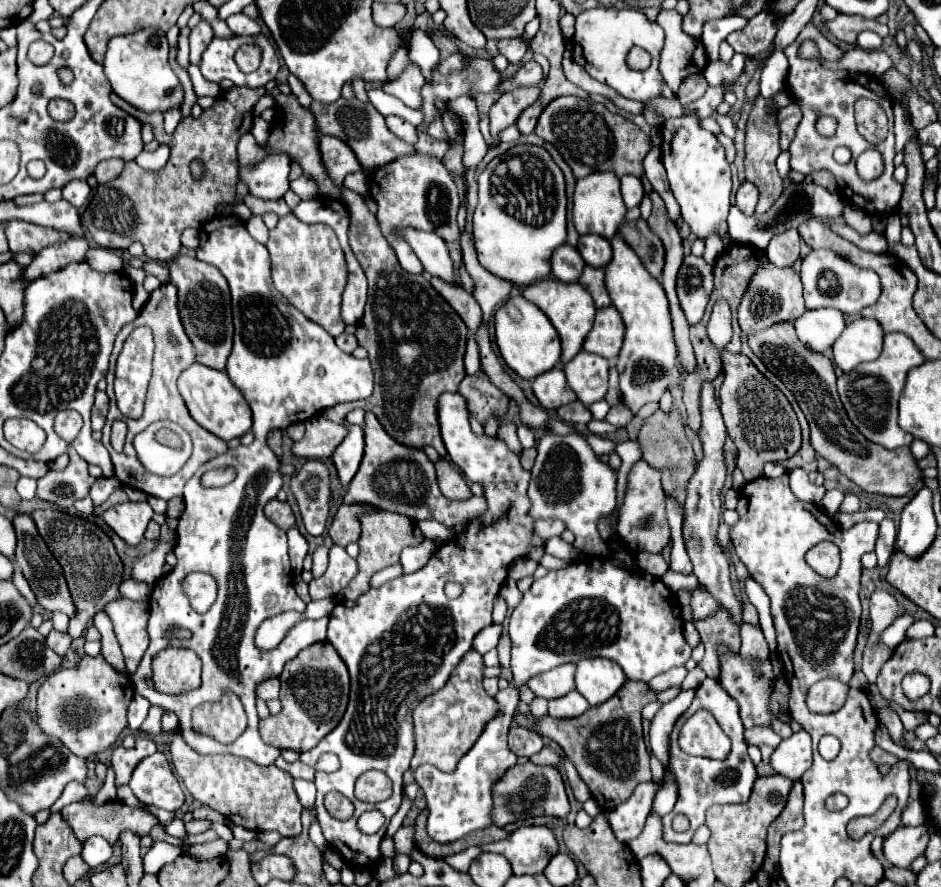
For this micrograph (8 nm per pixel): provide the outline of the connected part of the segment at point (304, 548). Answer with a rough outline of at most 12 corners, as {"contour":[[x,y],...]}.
{"contour":[[297,525],[287,531],[291,568],[303,571],[303,559],[308,553],[307,539]]}

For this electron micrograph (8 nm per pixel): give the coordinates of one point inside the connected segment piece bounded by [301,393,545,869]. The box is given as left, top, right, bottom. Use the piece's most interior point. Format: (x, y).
(407, 628)

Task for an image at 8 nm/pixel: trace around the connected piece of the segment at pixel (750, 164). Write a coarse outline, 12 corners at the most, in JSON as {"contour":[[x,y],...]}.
{"contour":[[757,97],[745,131],[745,177],[759,189],[755,215],[771,209],[784,184],[775,169],[777,117]]}

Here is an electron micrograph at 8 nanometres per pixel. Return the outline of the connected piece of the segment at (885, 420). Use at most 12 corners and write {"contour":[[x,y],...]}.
{"contour":[[903,333],[837,379],[855,427],[885,449],[911,445],[897,425],[907,371],[925,361]]}

